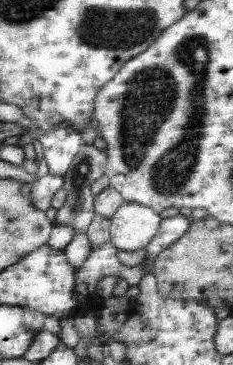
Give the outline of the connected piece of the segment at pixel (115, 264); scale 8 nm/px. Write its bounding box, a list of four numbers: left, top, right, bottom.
[75,240,147,297]

